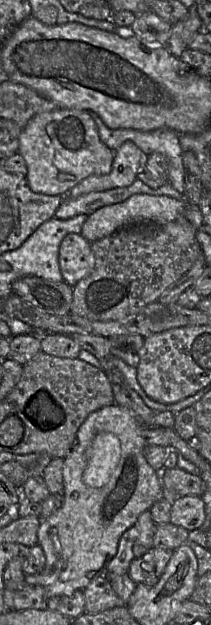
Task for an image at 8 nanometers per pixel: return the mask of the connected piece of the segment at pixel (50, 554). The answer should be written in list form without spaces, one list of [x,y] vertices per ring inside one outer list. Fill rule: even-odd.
[[[115,403],[92,412],[79,427],[76,442],[64,458],[62,505],[41,521],[37,533],[37,544],[46,556],[45,567],[39,574],[25,575],[26,583],[44,587],[48,599],[70,596],[76,590],[84,590],[94,578],[106,576],[107,566],[117,553],[123,533],[162,497],[160,472],[149,465],[143,454],[147,445],[143,437],[144,427],[130,410]]]

